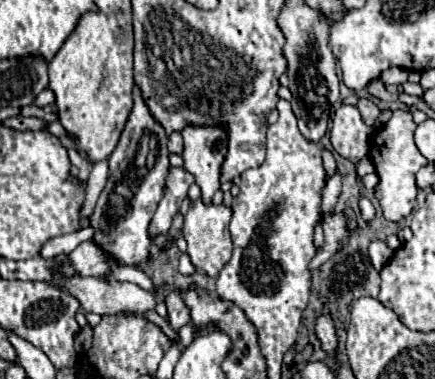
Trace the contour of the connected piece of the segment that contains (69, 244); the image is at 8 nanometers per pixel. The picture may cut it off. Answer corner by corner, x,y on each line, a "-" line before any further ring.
84,226
84,228
80,228
80,230
76,230
76,232
72,232
72,234
64,234
64,236
58,236
58,238
52,238
50,242
46,242
44,244
44,248
42,248
42,256
44,258
52,258
52,256
60,256
60,254
70,254
80,242
84,242
84,240
92,240
92,236
94,236
94,226

